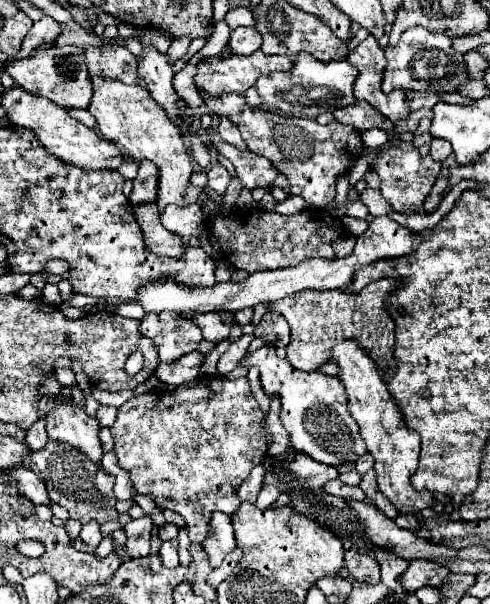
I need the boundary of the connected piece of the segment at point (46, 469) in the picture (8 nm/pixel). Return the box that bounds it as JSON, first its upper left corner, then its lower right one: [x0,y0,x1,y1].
[32,440,118,524]

